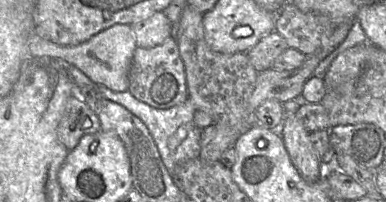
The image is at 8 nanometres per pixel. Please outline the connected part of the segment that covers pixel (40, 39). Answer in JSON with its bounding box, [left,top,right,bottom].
[28,24,137,92]

